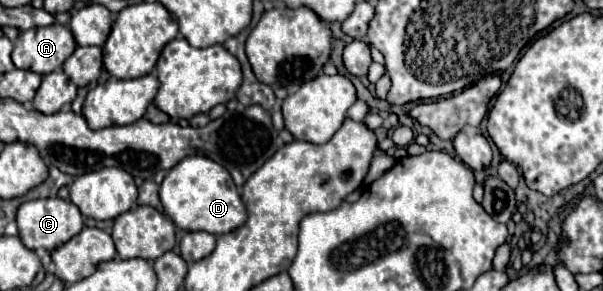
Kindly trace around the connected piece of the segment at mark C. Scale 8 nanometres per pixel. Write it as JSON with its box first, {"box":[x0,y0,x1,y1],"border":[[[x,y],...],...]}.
{"box":[18,197,84,251],"border":[[[48,197],[48,199],[32,199],[20,205],[18,209],[18,231],[20,239],[28,249],[48,249],[54,251],[56,247],[70,241],[76,233],[82,231],[84,219],[80,209],[72,201],[64,201],[60,197]]]}

